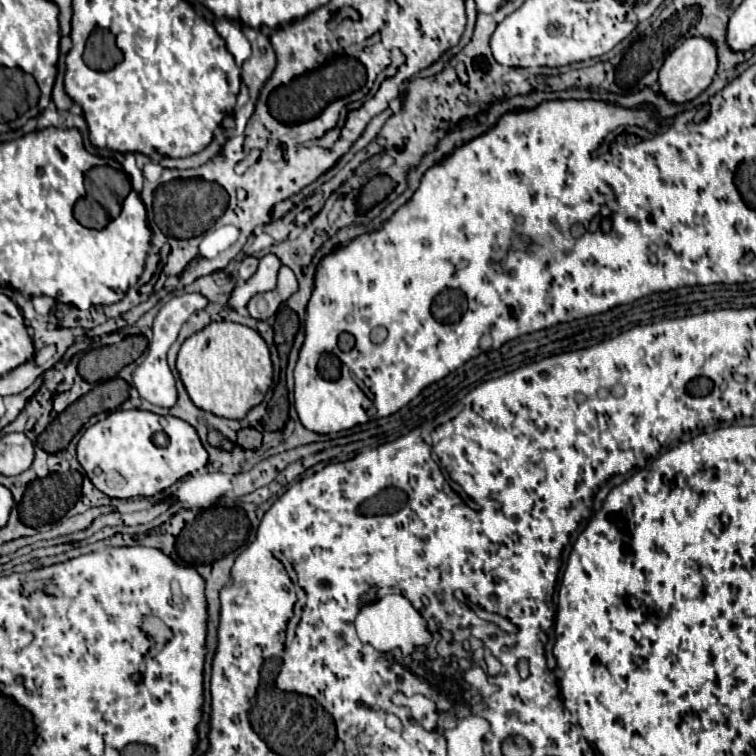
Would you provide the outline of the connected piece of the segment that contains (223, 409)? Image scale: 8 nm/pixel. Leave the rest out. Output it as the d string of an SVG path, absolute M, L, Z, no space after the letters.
M230 321L210 323L186 337L178 351L176 369L196 407L228 419L242 419L264 399L272 383L272 361L266 341L258 331Z

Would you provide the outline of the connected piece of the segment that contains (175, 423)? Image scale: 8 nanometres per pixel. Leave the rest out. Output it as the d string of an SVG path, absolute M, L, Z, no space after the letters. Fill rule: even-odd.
M130 409L114 411L106 419L90 425L78 441L78 461L90 481L108 497L130 499L150 497L174 485L188 473L194 473L208 463L208 453L196 429L174 415L156 415L152 411ZM164 431L170 437L168 447L156 447L152 435Z

